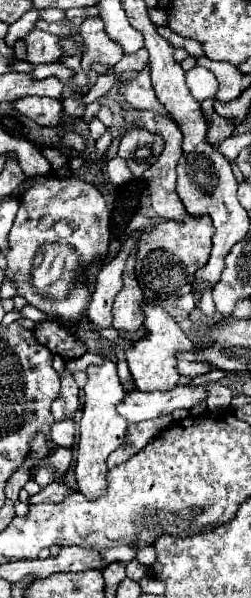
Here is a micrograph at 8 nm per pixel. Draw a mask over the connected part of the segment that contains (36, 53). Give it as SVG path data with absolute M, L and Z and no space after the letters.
M34 27L26 37L26 61L38 65L38 63L56 63L58 57L62 55L60 51L60 37L56 37L54 33L42 31L38 27Z

